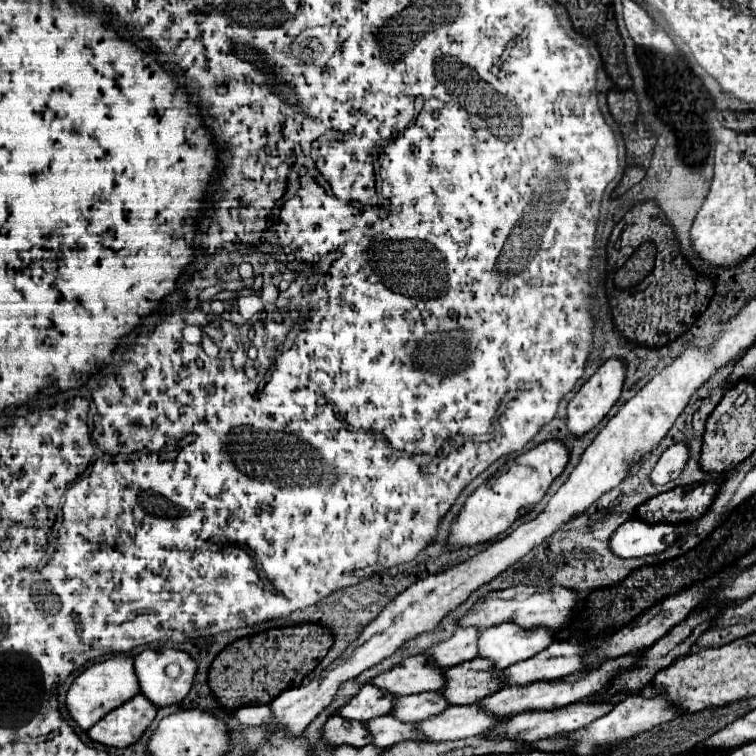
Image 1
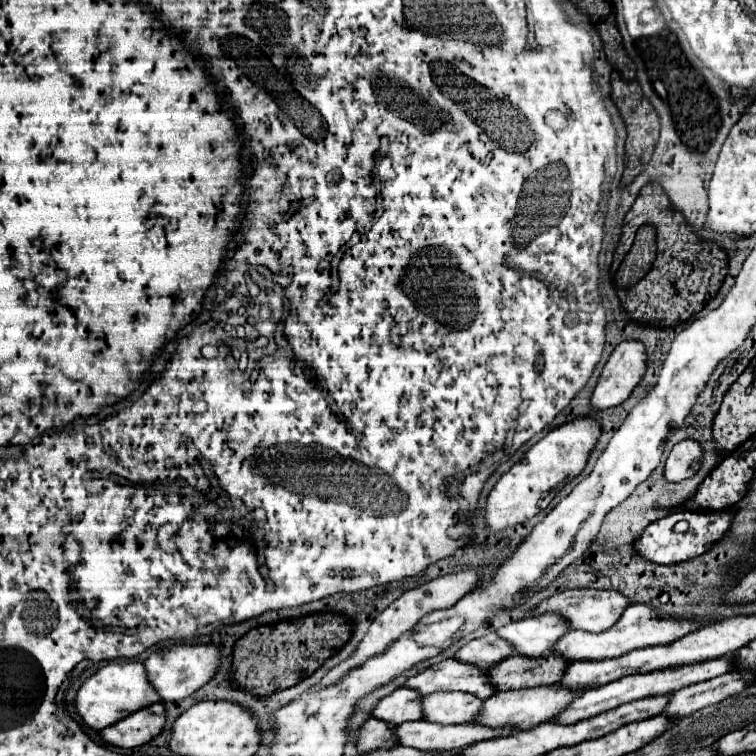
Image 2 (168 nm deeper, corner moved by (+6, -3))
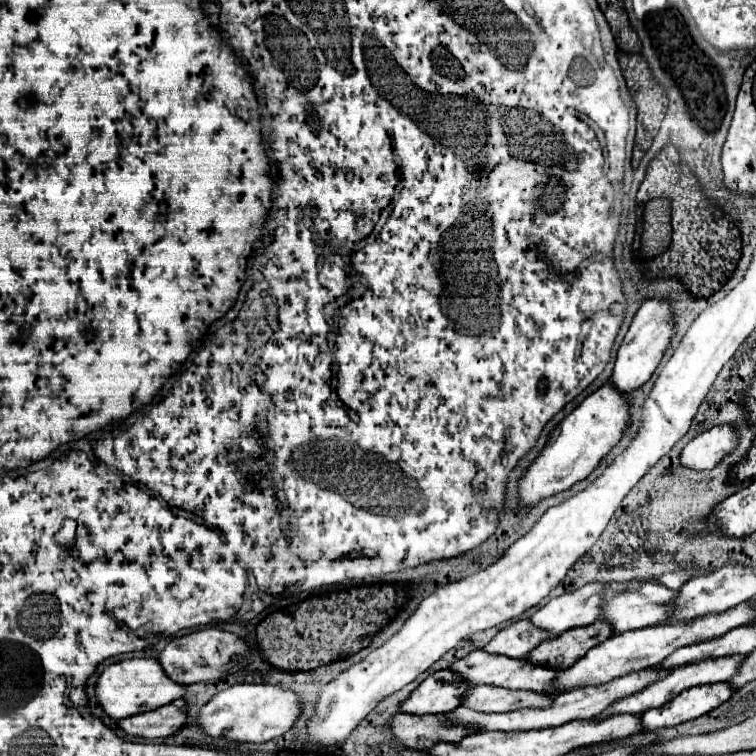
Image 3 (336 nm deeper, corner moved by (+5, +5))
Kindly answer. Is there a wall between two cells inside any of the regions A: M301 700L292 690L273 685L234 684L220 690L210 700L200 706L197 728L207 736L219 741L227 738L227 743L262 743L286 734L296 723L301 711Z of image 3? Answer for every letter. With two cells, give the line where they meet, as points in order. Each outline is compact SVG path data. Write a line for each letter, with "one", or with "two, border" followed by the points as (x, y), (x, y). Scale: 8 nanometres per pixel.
A: one

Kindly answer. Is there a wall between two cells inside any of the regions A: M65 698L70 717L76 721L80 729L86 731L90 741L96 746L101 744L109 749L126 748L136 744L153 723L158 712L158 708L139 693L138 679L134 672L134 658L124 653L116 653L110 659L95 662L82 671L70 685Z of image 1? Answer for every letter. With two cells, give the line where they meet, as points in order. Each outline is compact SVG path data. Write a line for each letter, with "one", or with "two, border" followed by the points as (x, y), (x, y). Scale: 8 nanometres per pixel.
A: two, border (138, 693), (110, 710), (85, 730)

